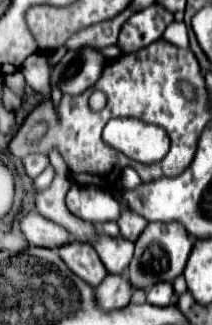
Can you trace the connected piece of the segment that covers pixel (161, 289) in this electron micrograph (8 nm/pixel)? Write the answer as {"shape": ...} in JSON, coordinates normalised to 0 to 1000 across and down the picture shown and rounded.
{"shape":[[[769,871],[769,877],[731,877],[731,889],[703,889],[693,902],[693,932],[741,938],[741,945],[788,945],[816,926],[816,877],[807,871]]]}

